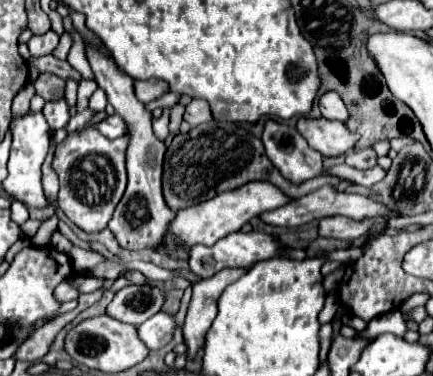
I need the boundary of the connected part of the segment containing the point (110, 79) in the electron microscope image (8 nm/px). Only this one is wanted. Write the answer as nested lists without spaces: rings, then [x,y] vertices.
[[[87,42],[87,60],[95,72],[95,80],[99,88],[105,90],[109,104],[115,108],[119,116],[125,118],[131,134],[131,142],[127,148],[127,172],[129,172],[129,184],[121,198],[121,202],[115,208],[113,220],[109,222],[109,230],[115,234],[117,242],[125,250],[143,250],[143,248],[157,248],[163,244],[163,238],[167,234],[167,224],[173,220],[175,212],[165,204],[161,194],[161,172],[163,172],[163,154],[165,144],[155,138],[151,128],[151,112],[145,110],[145,106],[135,98],[133,94],[133,78],[127,76],[121,68],[117,68],[113,56],[105,50],[105,46],[93,46]]]

